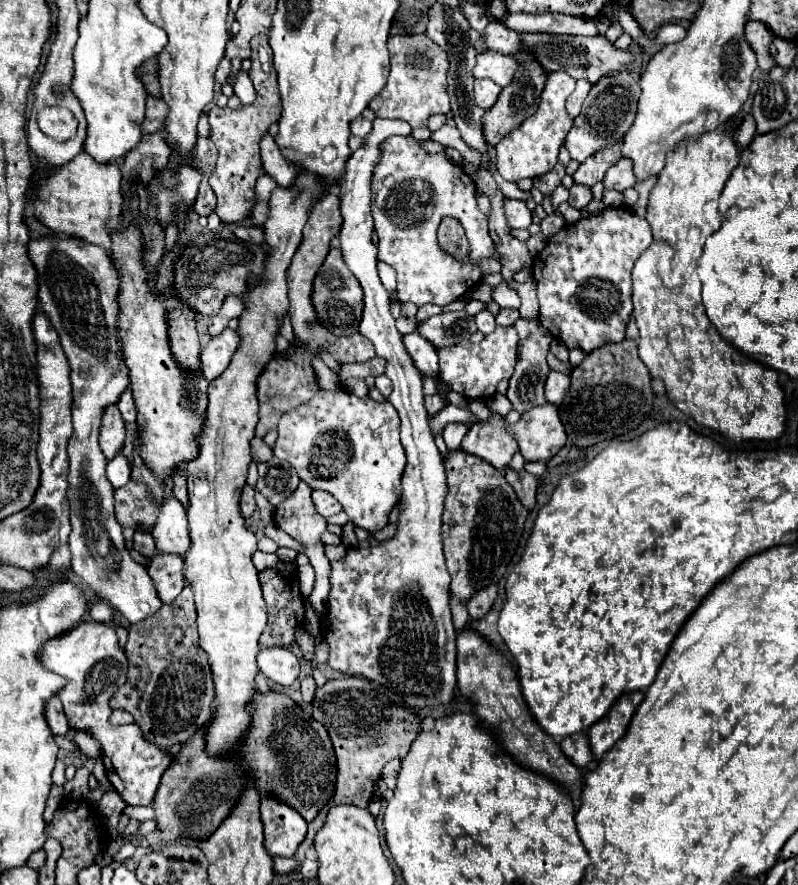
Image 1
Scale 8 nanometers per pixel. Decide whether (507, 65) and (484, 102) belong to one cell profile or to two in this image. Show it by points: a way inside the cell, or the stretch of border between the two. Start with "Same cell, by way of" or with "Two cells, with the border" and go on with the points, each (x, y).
Two cells, with the border (476, 79), (491, 79), (493, 80), (493, 82), (496, 82), (499, 86), (502, 86), (502, 88)

